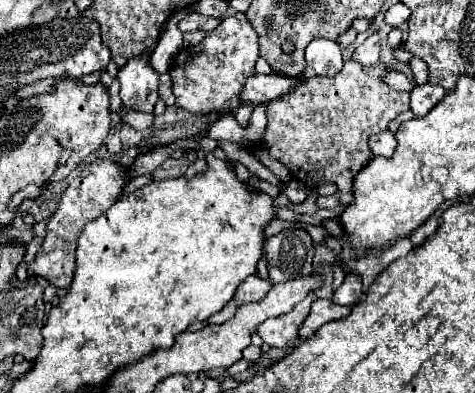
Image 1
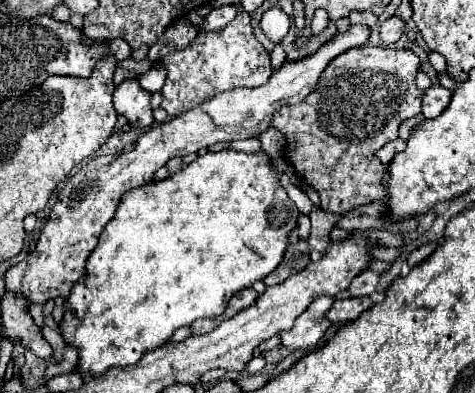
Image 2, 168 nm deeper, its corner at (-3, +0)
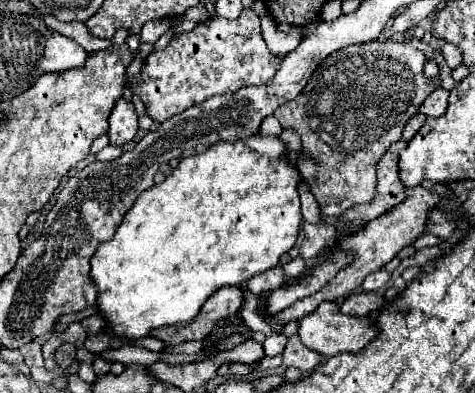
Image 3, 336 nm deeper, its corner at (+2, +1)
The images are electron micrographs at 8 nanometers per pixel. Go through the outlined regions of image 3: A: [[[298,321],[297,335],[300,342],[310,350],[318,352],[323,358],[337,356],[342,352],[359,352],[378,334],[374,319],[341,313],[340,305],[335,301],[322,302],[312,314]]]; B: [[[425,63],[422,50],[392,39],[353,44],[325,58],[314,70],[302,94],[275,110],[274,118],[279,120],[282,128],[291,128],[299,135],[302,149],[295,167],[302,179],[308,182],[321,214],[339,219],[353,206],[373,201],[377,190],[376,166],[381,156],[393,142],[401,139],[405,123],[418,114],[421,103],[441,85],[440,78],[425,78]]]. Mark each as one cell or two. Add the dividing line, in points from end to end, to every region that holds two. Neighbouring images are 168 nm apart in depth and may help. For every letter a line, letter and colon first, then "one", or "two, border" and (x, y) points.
A: one
B: one

